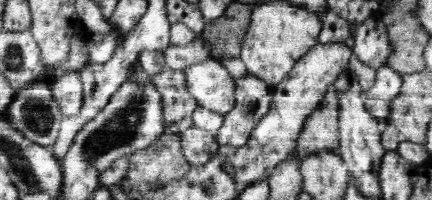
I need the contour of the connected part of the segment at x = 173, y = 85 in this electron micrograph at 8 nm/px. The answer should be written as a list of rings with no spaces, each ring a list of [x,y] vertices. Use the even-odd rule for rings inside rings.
[[[138,62],[128,76],[127,82],[135,84],[141,90],[146,86],[153,89],[161,98],[161,132],[168,133],[172,126],[177,126],[191,116],[196,108],[194,99],[187,94],[184,86],[184,72],[162,68],[156,74],[149,74],[146,68]]]

